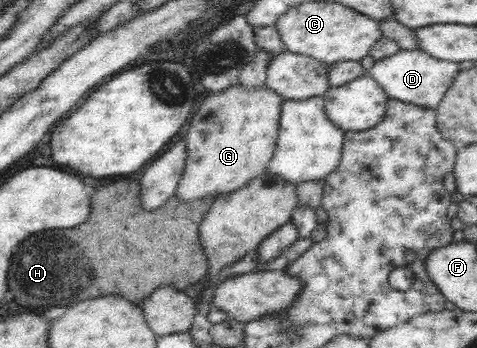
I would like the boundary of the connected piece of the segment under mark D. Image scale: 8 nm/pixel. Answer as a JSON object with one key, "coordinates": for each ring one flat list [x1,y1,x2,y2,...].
{"coordinates":[[401,49,393,56,376,61,368,75,374,78,388,98,435,110,458,72,460,68,456,62,438,60,419,50]]}

